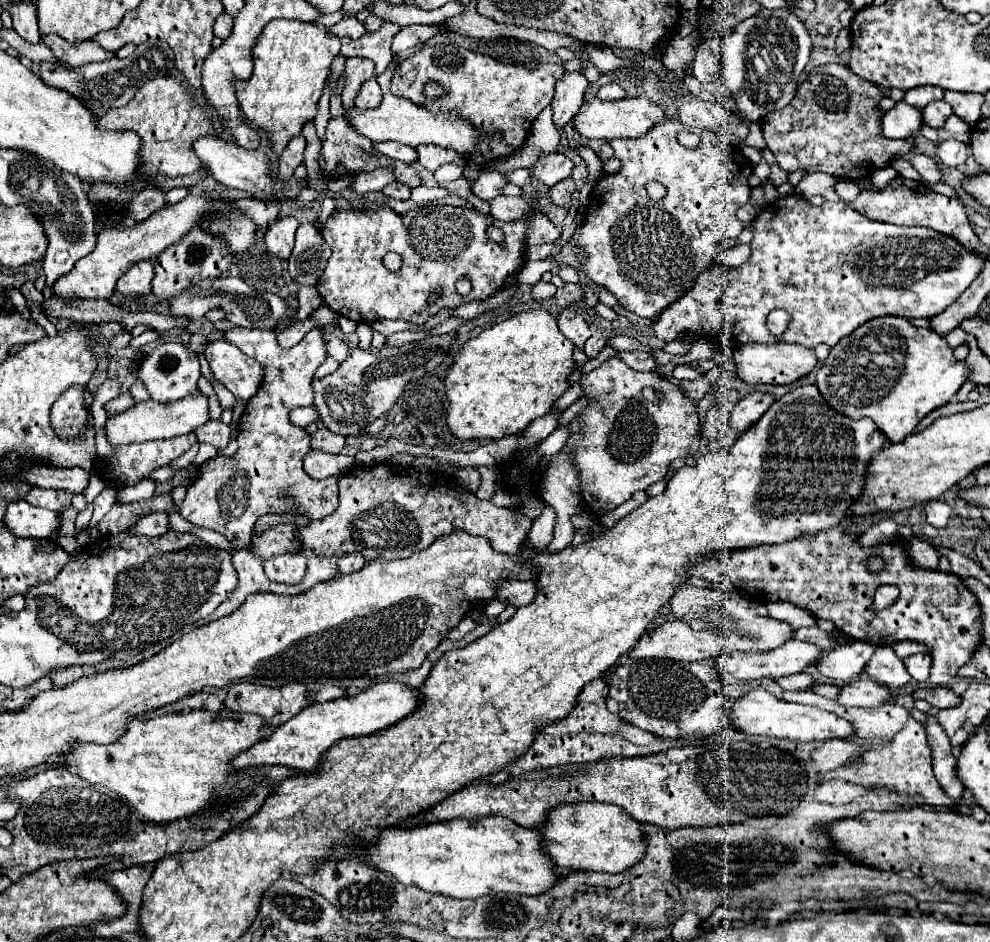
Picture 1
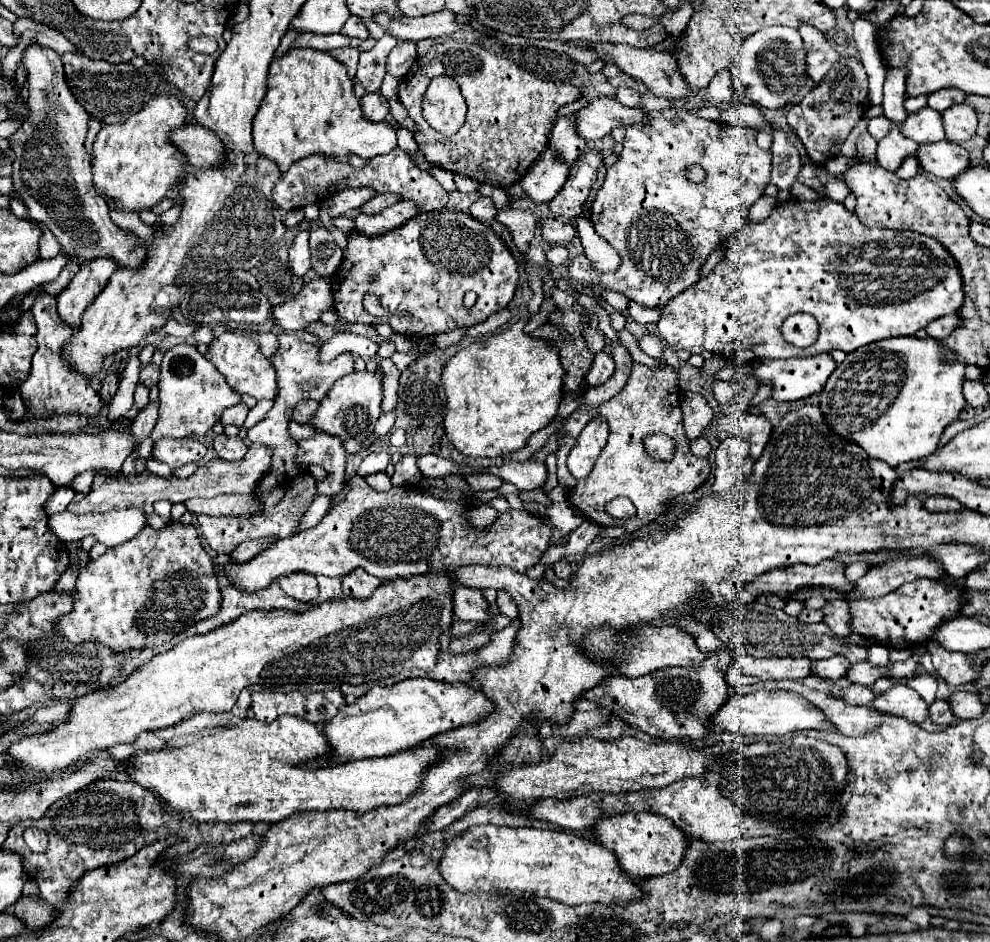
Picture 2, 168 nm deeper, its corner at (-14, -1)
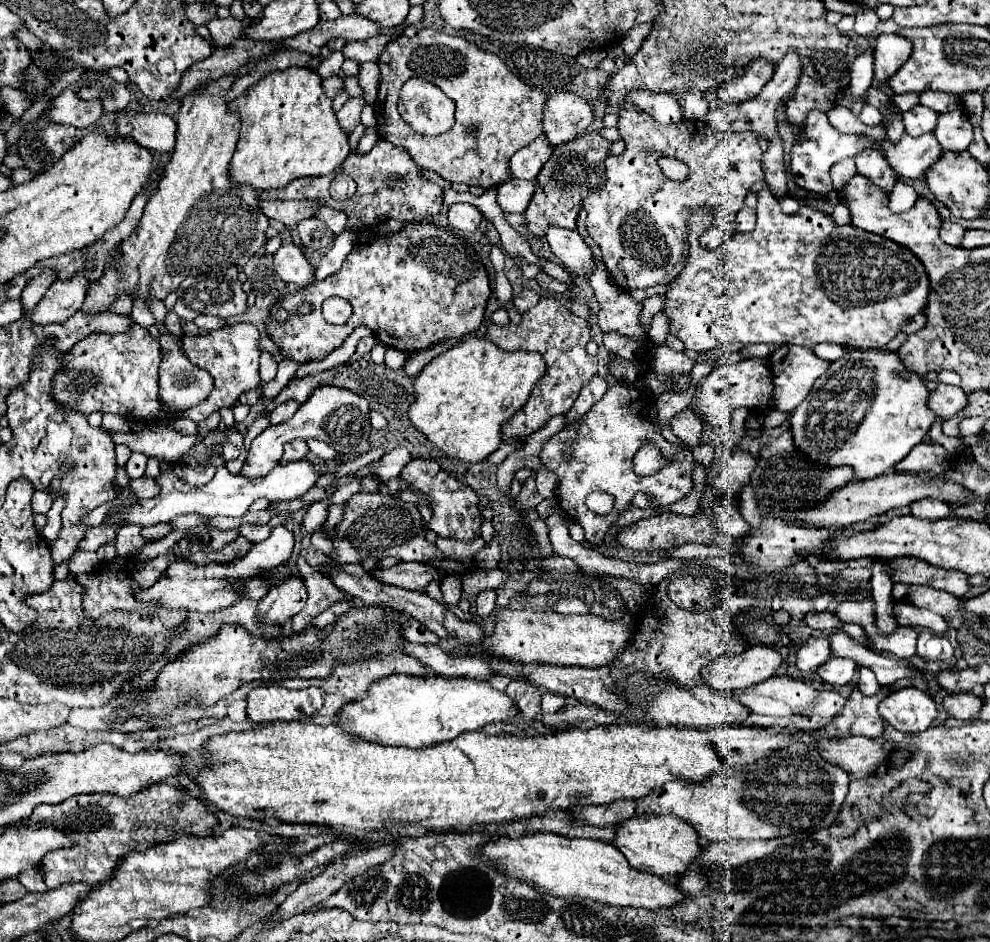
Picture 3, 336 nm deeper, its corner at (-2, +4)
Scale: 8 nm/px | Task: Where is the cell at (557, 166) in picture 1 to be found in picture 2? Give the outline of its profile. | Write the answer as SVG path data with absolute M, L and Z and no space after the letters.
M547 148L543 156L539 156L527 170L527 174L521 178L519 186L533 204L543 204L555 198L555 194L565 184L567 174L569 166L555 158L555 154L551 154L551 148Z

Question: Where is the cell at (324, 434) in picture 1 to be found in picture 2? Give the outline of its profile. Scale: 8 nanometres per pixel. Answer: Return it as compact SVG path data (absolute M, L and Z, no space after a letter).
M313 434L307 440L299 442L297 454L301 466L321 466L327 476L317 482L319 494L337 494L343 488L343 470L347 454L343 450L343 442L329 434Z

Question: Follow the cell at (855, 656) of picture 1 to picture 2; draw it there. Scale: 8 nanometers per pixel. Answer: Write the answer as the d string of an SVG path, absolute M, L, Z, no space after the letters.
M833 656L827 660L817 660L815 662L815 674L823 680L839 680L845 676L849 668L849 662L843 656Z

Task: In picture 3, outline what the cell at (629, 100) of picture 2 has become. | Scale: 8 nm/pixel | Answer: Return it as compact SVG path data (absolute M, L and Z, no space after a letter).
M637 89L637 91L627 93L625 103L631 103L641 111L651 113L657 121L661 121L665 125L679 123L683 119L683 111L681 111L677 99L669 93L651 93L645 89Z

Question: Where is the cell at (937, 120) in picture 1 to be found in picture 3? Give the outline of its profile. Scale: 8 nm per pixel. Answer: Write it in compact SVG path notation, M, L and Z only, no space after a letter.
M955 109L941 113L935 127L935 137L939 139L945 151L955 151L955 153L965 151L973 141L973 127L965 111Z

